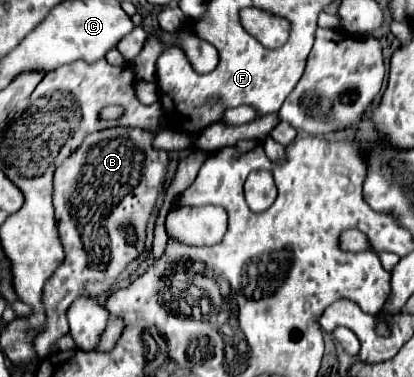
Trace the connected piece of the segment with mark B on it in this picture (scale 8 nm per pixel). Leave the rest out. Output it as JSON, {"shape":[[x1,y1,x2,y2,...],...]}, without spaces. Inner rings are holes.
{"shape":[[113,127,89,135,83,145,71,153,55,173,55,217,65,245,63,267,51,275,43,291,46,308,46,347,39,347,42,333,33,340,41,360,50,348,69,333,67,310,83,295,87,281,113,281,145,249,147,223,153,215,155,201,163,191,169,155,155,149,153,133,133,127]]}

